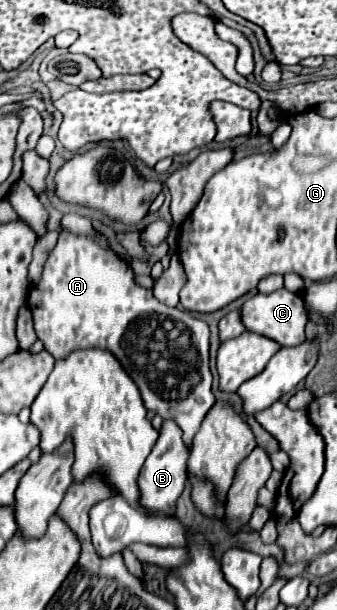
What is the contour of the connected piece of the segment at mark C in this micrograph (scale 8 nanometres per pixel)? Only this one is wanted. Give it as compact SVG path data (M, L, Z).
M286 288L272 294L256 294L242 306L242 322L246 330L276 340L280 346L296 346L304 342L304 326L308 322L308 308L300 294L288 292Z

